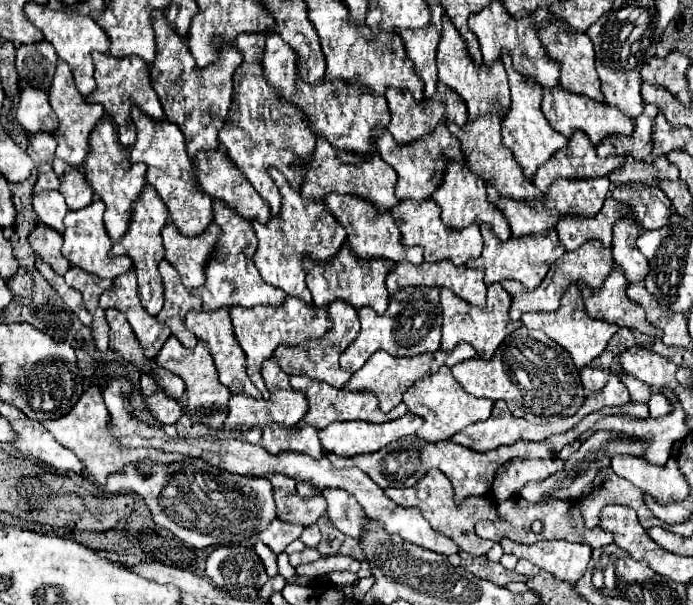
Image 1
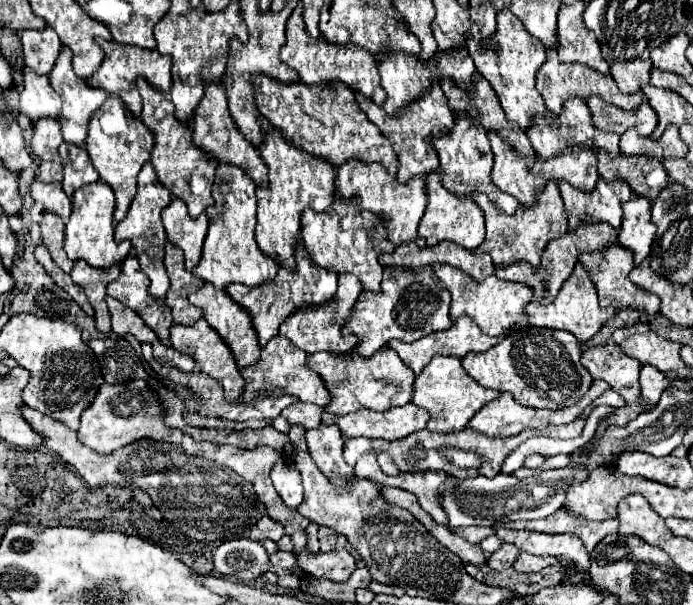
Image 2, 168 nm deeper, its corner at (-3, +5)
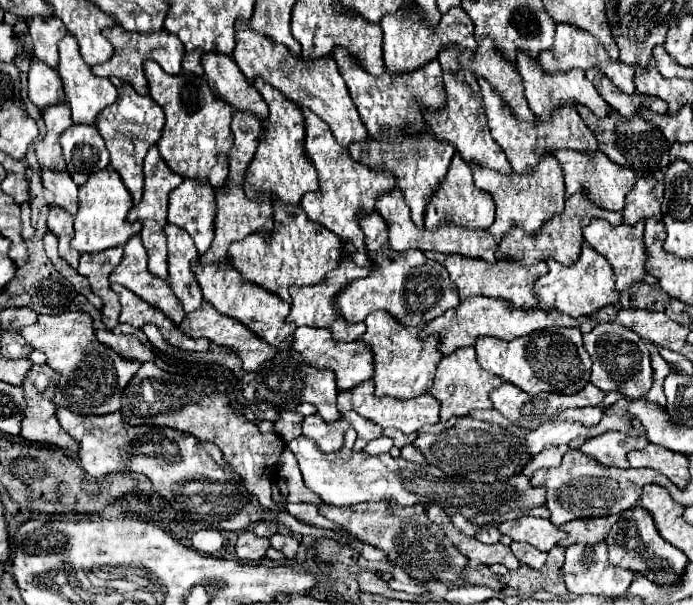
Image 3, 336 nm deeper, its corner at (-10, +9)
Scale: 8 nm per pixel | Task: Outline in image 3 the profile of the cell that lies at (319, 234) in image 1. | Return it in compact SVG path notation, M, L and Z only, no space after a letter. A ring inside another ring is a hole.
M254 78L254 86L266 100L270 112L268 118L262 122L262 134L260 134L260 146L246 168L246 184L244 190L250 192L250 198L258 200L258 194L264 192L270 198L278 198L284 204L298 204L306 192L318 190L318 176L314 172L314 166L310 166L310 160L304 156L304 116L294 102L288 98L282 98L274 86L266 86L262 78Z

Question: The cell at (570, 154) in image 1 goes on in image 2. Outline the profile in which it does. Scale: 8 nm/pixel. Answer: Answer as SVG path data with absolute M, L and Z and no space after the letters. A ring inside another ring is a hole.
M569 98L563 112L559 116L555 116L553 120L549 118L535 118L535 126L531 126L527 130L527 136L535 148L537 158L553 158L561 152L567 152L575 146L583 146L589 150L603 150L609 154L609 158L615 158L615 154L619 154L619 136L613 132L603 132L599 128L593 126L591 122L591 112L585 104L585 100L581 98Z

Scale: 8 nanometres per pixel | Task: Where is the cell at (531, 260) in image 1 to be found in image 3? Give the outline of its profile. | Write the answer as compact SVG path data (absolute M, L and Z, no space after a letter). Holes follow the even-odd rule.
M544 154L534 170L530 174L498 174L498 170L490 170L486 166L474 166L470 162L474 184L486 192L492 194L496 202L496 220L488 228L488 232L500 240L512 226L522 226L528 234L536 234L542 224L546 224L554 214L560 214L564 210L566 200L566 186L564 186L564 174L558 166L558 160L554 154Z

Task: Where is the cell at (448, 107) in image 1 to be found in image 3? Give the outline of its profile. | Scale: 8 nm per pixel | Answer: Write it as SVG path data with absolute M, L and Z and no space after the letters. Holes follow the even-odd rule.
M414 4L414 10L410 10L410 18L406 18L406 14L402 14L402 10L398 10L398 14L386 14L386 18L382 18L382 30L384 30L384 62L388 72L392 74L400 74L400 72L410 72L416 70L428 62L432 62L438 56L438 50L442 50L448 44L458 44L470 50L476 50L478 42L474 38L474 24L470 22L470 16L460 8L454 6L454 10L448 10L446 14L442 14L440 22L436 28L424 24L422 18L422 10L418 10L418 6Z

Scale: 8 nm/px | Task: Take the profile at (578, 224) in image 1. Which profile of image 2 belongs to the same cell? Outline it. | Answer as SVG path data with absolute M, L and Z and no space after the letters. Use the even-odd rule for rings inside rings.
M599 178L595 190L585 194L567 182L559 182L559 192L563 196L569 226L579 226L583 222L607 222L615 228L621 226L621 202L631 198L631 188L627 182L605 182Z

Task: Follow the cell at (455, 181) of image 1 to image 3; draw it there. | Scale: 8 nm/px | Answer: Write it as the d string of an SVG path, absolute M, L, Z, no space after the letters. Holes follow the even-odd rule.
M470 70L444 72L444 90L446 90L446 110L442 110L442 114L426 114L426 122L430 124L434 136L438 140L450 142L466 162L478 162L502 174L510 174L512 170L510 162L506 162L506 154L502 154L502 148L490 136L482 100L476 100L478 84L470 74Z

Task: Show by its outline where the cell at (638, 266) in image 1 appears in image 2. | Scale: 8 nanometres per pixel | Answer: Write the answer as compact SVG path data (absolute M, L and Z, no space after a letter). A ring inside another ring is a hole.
M635 196L623 204L623 222L619 228L619 246L633 252L633 264L647 260L651 252L651 242L657 228L651 220L651 202L647 198Z

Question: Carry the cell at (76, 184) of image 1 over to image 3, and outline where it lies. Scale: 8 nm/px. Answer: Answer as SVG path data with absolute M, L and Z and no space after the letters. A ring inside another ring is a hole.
M70 126L60 138L66 170L70 172L72 180L80 186L84 184L94 172L104 170L108 166L108 150L104 146L102 136L98 134L96 126Z

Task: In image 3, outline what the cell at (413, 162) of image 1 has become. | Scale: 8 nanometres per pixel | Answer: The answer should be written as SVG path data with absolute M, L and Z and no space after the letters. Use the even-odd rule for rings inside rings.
M334 50L334 60L342 78L348 84L350 96L360 112L362 122L366 124L368 134L382 142L390 142L402 126L406 126L408 132L418 132L424 124L424 108L440 110L446 106L446 92L442 88L442 68L436 60L428 62L428 66L422 66L422 70L414 70L414 74L406 74L406 78L398 78L398 82L390 82L390 78L386 78L386 70L378 78L366 74L362 66L354 66L354 62L346 58L346 50ZM382 124L388 124L392 128L390 134L382 134Z

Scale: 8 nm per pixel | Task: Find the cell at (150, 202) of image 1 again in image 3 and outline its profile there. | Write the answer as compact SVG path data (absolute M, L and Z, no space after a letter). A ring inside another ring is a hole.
M154 144L148 154L146 154L146 160L144 160L144 196L142 196L142 202L138 206L134 206L128 214L128 220L134 222L134 220L140 220L142 222L142 230L140 230L140 238L142 238L142 244L148 252L148 268L152 274L160 276L160 278L166 278L168 274L168 262L166 262L166 234L164 234L164 226L166 226L166 210L168 210L168 194L178 186L182 184L182 178L178 174L174 174L166 162L162 160L160 152L158 152L158 146Z

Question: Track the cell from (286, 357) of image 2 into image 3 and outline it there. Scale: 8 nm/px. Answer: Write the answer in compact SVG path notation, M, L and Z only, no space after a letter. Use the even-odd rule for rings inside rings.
M300 326L294 332L292 348L302 354L306 364L312 364L316 368L330 368L330 370L334 370L336 372L338 390L350 390L350 388L358 386L360 382L372 378L372 374L374 374L374 358L370 354L370 348L364 342L352 342L352 344L336 342L332 338L330 330L318 330L318 328L310 328L310 326L308 328Z

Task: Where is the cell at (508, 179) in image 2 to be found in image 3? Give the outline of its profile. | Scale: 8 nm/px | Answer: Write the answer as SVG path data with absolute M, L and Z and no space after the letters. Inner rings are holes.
M476 74L476 82L480 86L480 94L484 100L484 110L486 110L488 128L492 132L492 138L496 144L502 146L514 172L518 172L518 174L530 172L538 164L540 156L552 154L558 148L572 148L578 152L594 152L598 148L596 136L582 122L582 118L578 116L574 106L562 106L562 110L554 110L554 118L550 118L550 122L538 122L538 120L522 122L510 114L510 108L506 108L506 102L502 102L502 98L498 98L498 90L494 90L494 86L490 86L490 82L486 82L484 78L478 78L478 74Z

